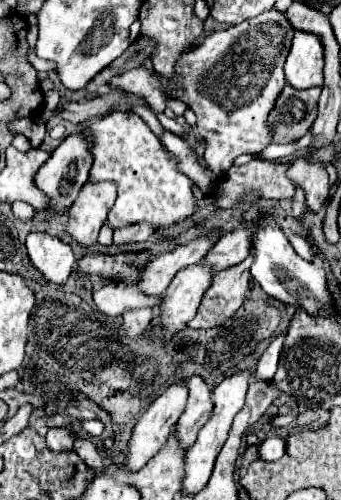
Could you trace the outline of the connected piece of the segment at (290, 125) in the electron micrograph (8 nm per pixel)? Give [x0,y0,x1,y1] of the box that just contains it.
[271,84,319,144]

